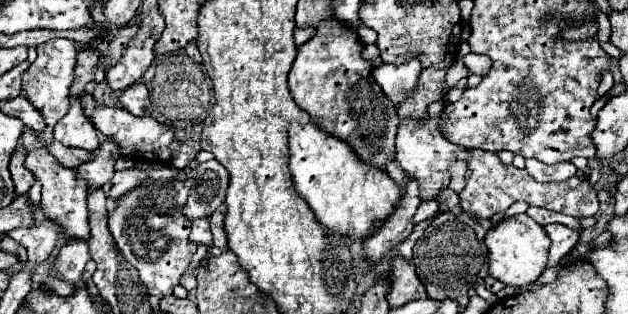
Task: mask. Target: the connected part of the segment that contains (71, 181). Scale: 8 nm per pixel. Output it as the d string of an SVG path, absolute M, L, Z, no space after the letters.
M45 147L29 149L25 167L35 175L37 181L43 185L43 197L41 207L53 223L57 223L67 239L83 239L89 241L89 221L87 221L87 183L83 179L77 179L75 171L69 171L67 167L61 167Z

